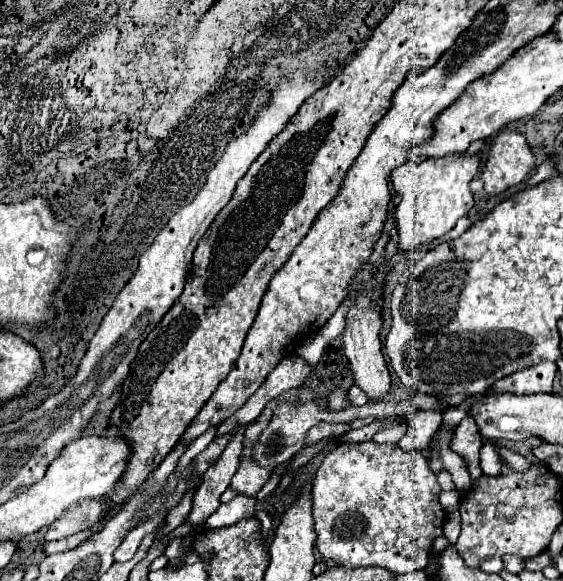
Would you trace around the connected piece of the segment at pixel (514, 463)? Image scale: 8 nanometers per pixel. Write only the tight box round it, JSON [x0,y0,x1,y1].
[500,448,532,472]

